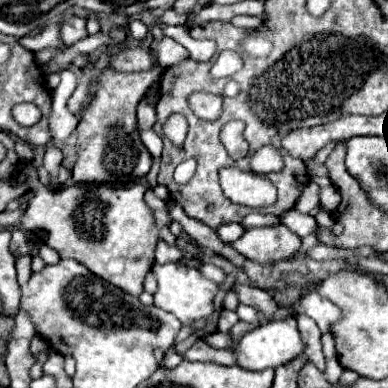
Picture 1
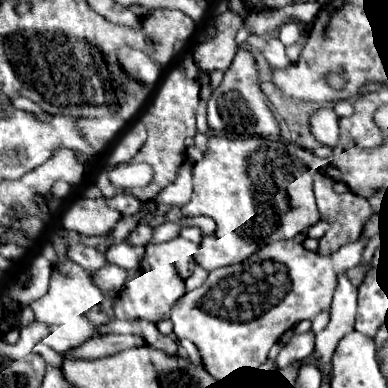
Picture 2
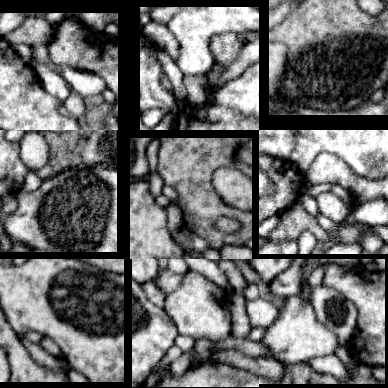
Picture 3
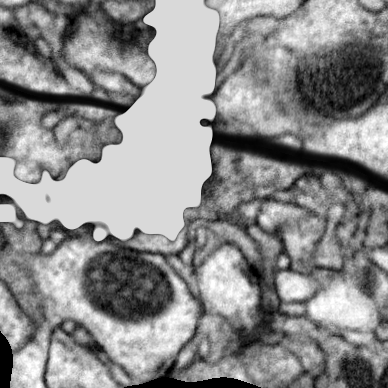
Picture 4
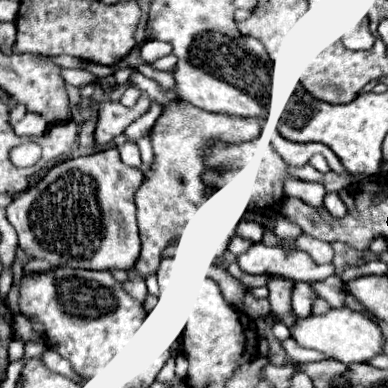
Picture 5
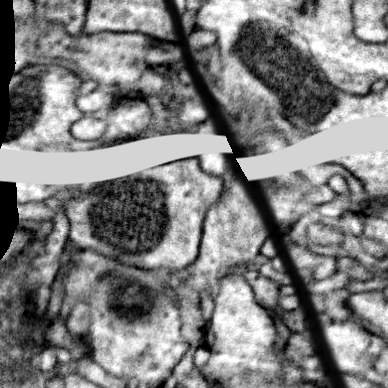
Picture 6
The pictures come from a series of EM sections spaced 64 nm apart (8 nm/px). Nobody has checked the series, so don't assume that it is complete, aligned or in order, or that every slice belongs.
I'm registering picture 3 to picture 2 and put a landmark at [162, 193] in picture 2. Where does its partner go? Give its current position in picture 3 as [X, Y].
[195, 239]

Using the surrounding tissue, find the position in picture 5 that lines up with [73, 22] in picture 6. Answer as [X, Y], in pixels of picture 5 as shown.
[5, 41]

